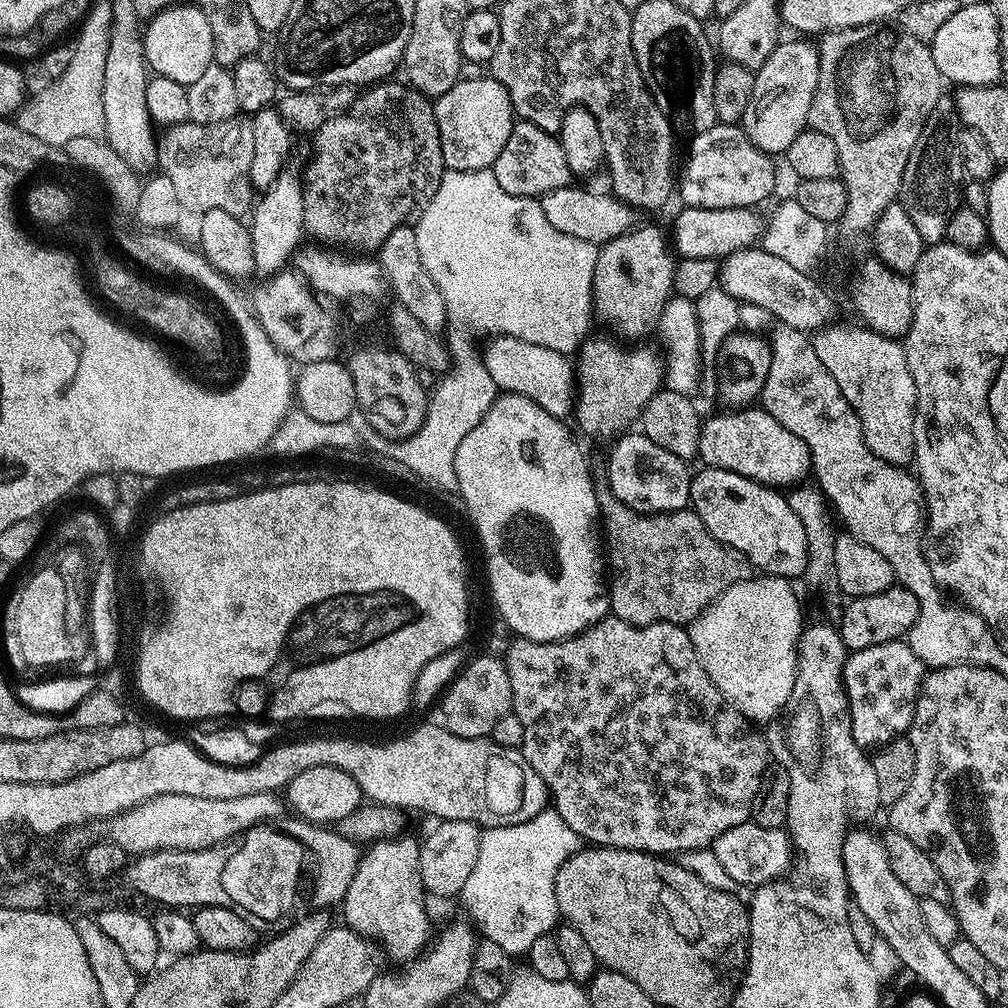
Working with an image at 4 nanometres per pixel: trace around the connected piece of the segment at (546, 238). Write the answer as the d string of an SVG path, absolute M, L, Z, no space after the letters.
M447 169L443 178L440 180L439 188L434 194L434 198L424 208L423 214L417 217L415 223L416 239L418 245L418 254L420 254L423 269L426 274L433 279L439 293L442 294L445 308L445 319L450 330L450 338L446 344L450 349L452 363L458 362L464 364L464 368L476 368L476 376L484 368L481 360L481 353L472 349L472 344L468 341L468 331L488 332L489 337L495 336L513 336L530 344L544 346L549 350L557 351L564 357L571 357L579 349L589 335L588 318L592 316L592 283L594 282L594 266L600 253L597 245L586 242L582 238L574 238L570 234L562 234L546 222L546 214L542 214L542 206L539 199L530 196L520 196L507 194L498 186L497 179L491 169L482 171L454 171Z

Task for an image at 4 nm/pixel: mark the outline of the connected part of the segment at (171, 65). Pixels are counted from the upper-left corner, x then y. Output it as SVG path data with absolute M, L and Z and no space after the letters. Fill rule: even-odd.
M176 2L173 6L164 8L152 16L147 24L148 29L145 27L142 32L144 63L146 63L147 67L155 75L165 76L185 86L198 82L198 77L214 62L213 35L206 14L195 3L181 4L181 2Z

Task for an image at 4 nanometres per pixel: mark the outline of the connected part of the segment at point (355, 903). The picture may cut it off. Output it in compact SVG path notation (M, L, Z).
M389 838L377 840L372 848L360 857L360 865L354 874L354 882L350 882L350 890L346 890L342 901L344 908L343 923L356 929L364 937L369 937L393 956L396 962L407 962L418 957L429 947L433 939L432 924L428 921L428 912L424 909L426 899L424 883L420 880L419 867L392 868L396 860L396 852L404 856L408 851L419 853L421 841L404 840L405 838Z

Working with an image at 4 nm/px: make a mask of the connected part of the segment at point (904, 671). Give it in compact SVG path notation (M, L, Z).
M903 639L882 642L878 646L870 646L869 648L858 648L849 655L844 664L844 693L848 695L848 713L852 719L852 733L854 734L854 742L859 748L863 750L870 750L870 748L872 748L871 750L879 750L907 733L908 729L912 727L912 719L916 717L916 700L920 697L920 683L924 681L925 675L926 665L920 661L918 654L914 654L914 650L910 650L910 646Z

